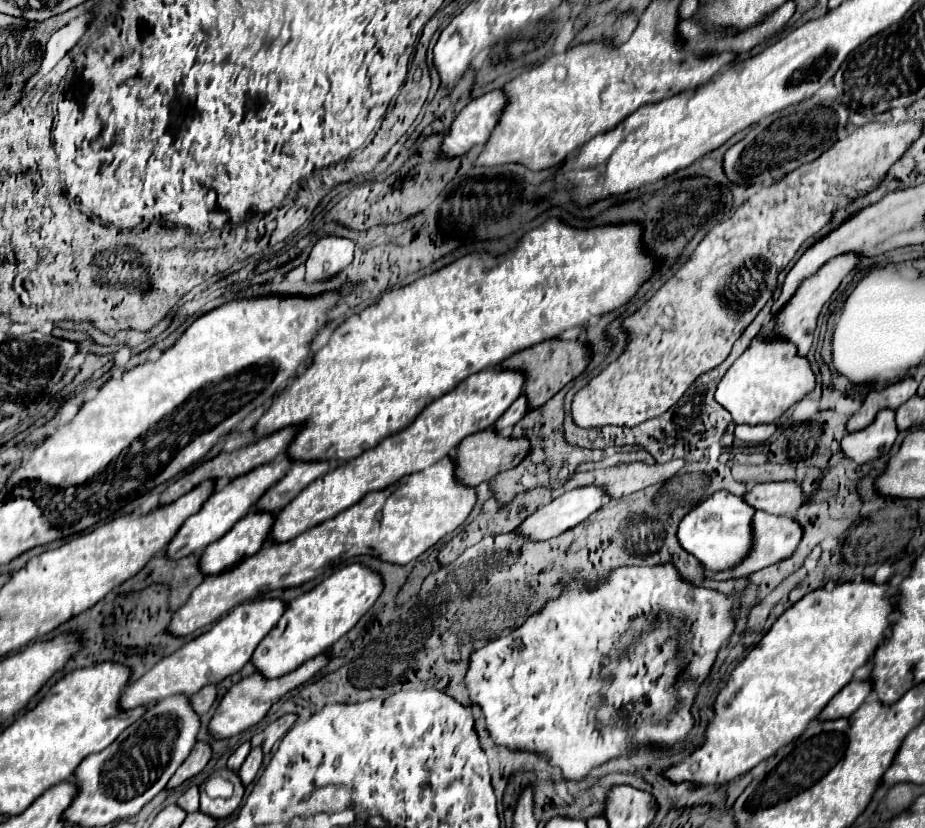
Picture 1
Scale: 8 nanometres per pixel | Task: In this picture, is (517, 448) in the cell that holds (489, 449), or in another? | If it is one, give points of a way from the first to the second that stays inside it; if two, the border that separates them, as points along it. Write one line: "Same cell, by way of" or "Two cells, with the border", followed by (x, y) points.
Same cell, by way of (503, 446)

